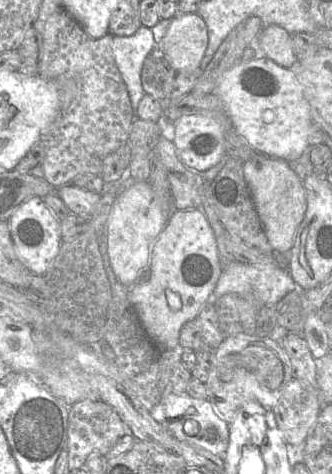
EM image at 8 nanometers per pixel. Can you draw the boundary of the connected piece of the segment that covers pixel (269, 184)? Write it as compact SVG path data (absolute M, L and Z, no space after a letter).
M262 154L246 160L243 163L243 172L268 241L276 254L288 254L307 209L303 183L293 172L289 163Z

